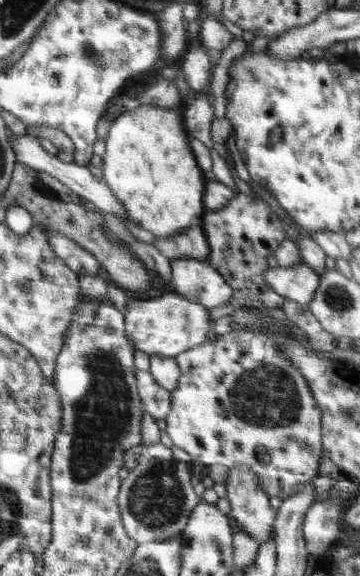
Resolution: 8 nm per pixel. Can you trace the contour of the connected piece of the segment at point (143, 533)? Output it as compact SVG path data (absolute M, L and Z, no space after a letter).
M161 442L145 443L138 464L123 479L118 496L121 521L127 537L138 544L165 541L185 529L194 507L201 501L191 484L189 463L173 458Z

